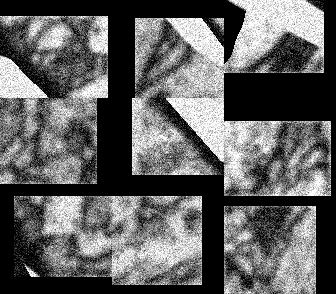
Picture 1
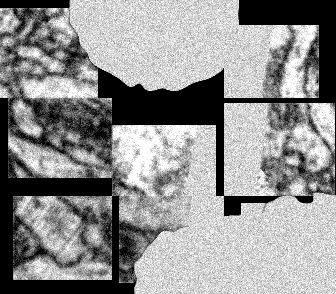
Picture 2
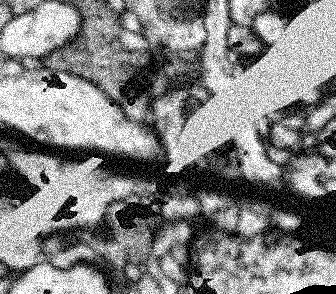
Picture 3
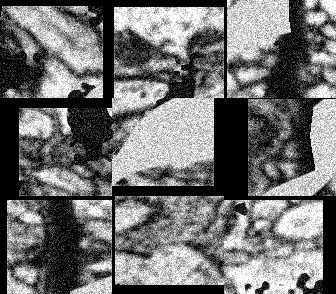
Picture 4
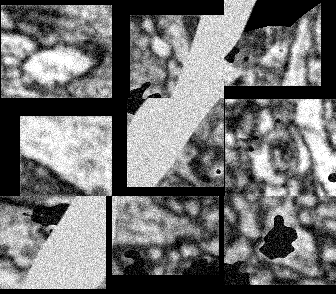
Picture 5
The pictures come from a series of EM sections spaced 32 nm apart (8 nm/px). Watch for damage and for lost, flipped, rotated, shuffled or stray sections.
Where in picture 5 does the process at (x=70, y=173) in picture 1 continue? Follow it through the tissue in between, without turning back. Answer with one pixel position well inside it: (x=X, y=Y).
(x=21, y=46)

